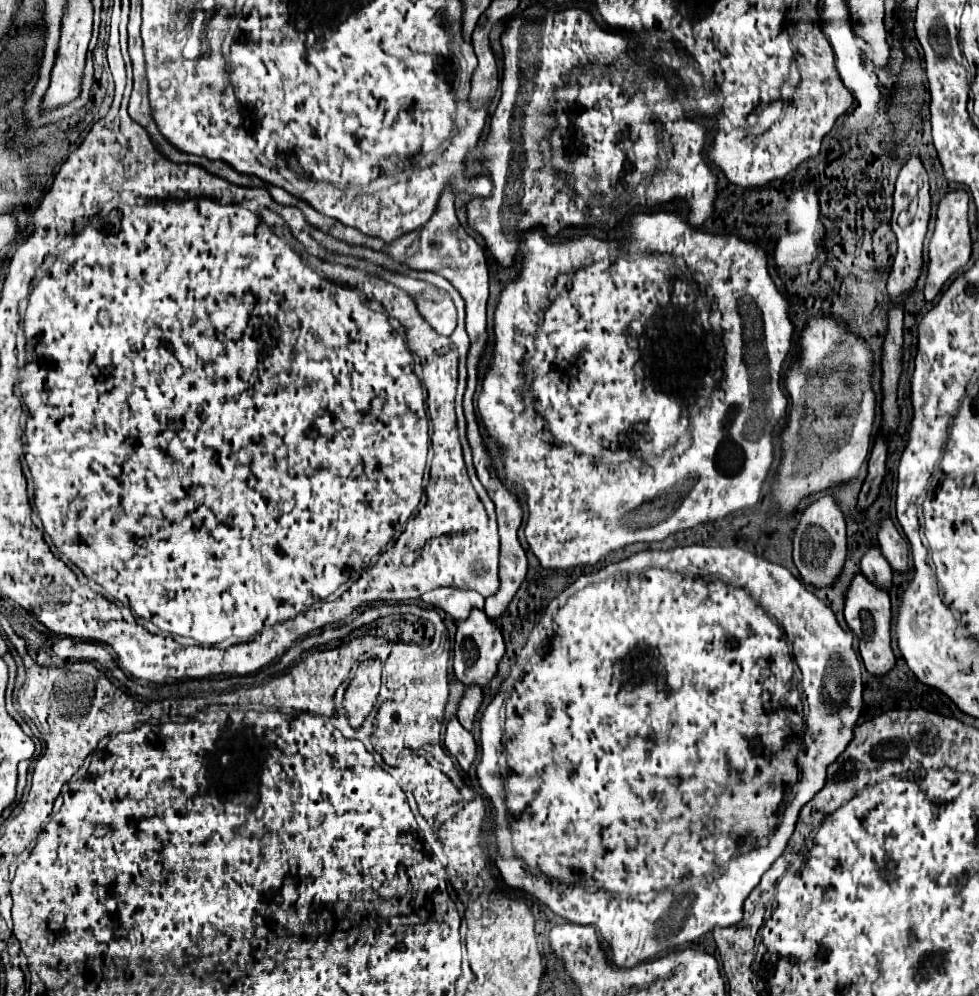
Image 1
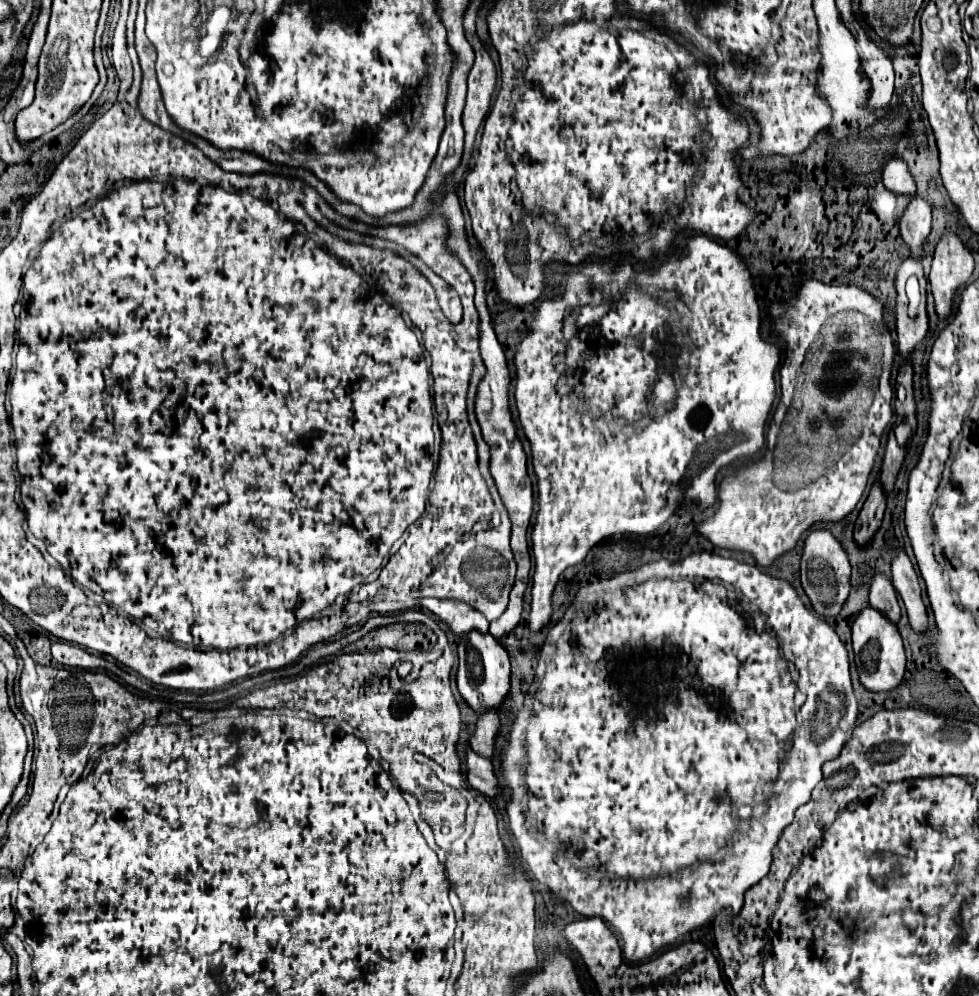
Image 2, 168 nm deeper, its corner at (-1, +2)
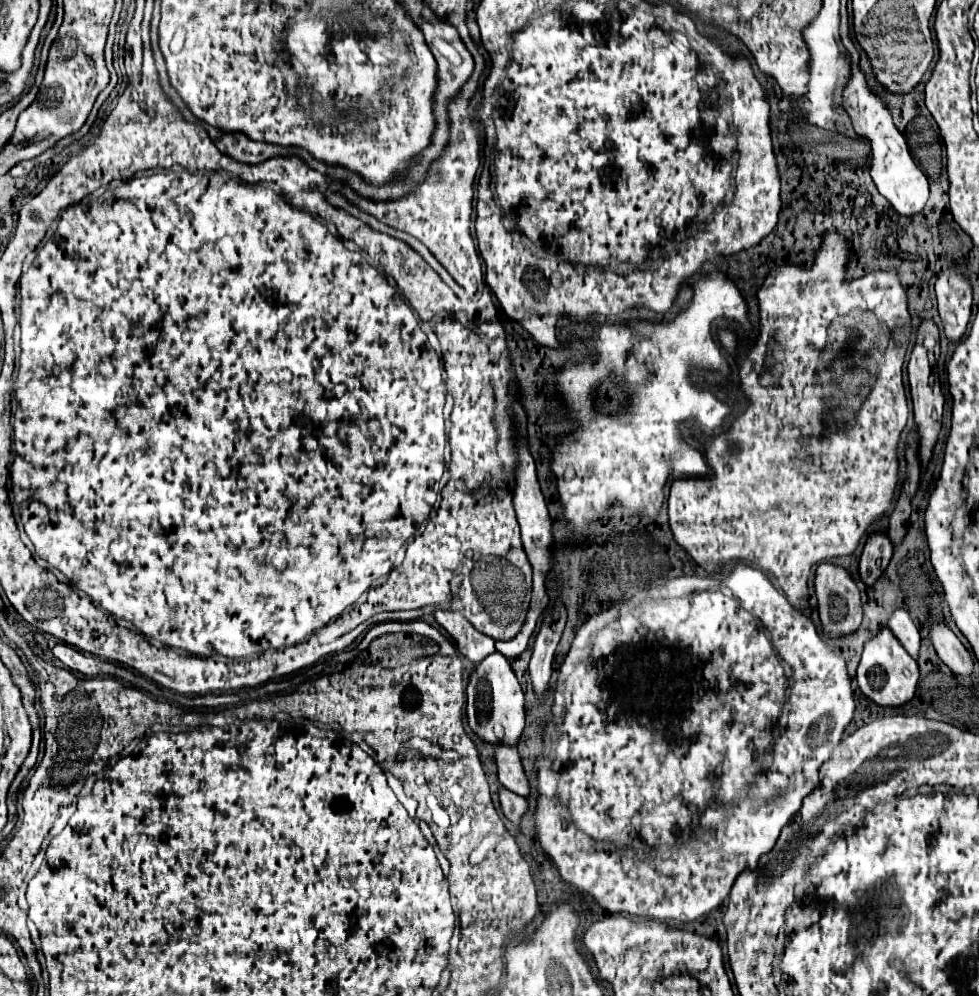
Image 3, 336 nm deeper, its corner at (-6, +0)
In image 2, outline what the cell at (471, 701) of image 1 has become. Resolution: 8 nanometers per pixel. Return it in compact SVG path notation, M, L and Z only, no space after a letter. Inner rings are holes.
M494 710L486 712L484 716L480 716L480 720L476 724L476 730L474 730L472 738L470 738L470 748L476 754L492 760L492 756L494 756L494 740L498 736L498 730L500 730L498 714Z

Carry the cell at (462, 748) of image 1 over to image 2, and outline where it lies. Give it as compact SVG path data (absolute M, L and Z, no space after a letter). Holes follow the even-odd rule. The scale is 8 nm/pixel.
M468 748L466 752L466 766L468 766L468 782L472 788L476 788L478 792L496 798L500 794L498 788L498 778L494 774L494 766L492 762L488 762L482 756L476 756L476 752L472 752Z

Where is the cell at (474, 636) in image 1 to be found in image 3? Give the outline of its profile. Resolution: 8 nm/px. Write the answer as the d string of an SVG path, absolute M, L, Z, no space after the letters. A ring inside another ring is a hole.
M489 654L489 658L479 662L471 672L467 684L467 720L471 730L481 740L487 740L491 744L505 742L509 746L515 746L519 742L525 726L525 702L519 680L503 654Z

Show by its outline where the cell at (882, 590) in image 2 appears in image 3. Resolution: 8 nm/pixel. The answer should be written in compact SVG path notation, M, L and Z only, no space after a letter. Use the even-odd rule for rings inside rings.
M897 608L891 616L889 616L889 622L887 622L889 630L899 638L899 642L903 644L903 648L913 654L913 658L917 658L919 654L919 646L921 646L921 636L919 636L919 630L917 626L913 624L909 612L905 608Z

